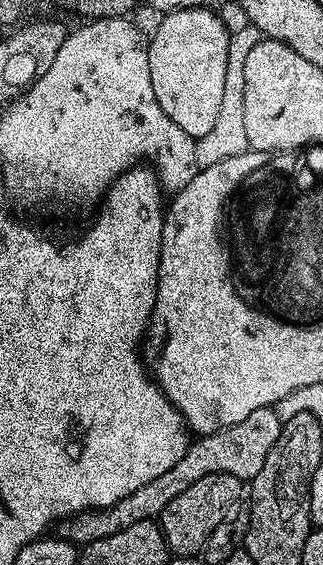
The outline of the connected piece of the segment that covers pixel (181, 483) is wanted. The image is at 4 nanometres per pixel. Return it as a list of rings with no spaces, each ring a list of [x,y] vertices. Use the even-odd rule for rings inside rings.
[[[265,406],[252,412],[252,415],[242,420],[240,424],[212,434],[201,435],[194,440],[196,442],[191,441],[187,445],[184,456],[172,468],[163,475],[156,476],[143,487],[136,488],[136,491],[126,496],[124,500],[117,501],[108,509],[82,511],[78,515],[63,519],[58,526],[59,537],[75,546],[83,546],[123,531],[131,524],[157,519],[176,496],[180,496],[189,485],[203,479],[204,476],[226,474],[234,475],[243,482],[253,481],[263,468],[264,461],[271,452],[272,445],[279,439],[281,431],[282,422],[277,411],[273,407]]]

